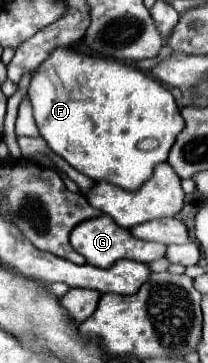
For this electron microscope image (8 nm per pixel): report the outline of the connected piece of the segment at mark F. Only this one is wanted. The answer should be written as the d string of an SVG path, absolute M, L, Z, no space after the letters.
M68 48L54 50L46 64L32 76L28 94L40 134L54 154L62 156L72 168L88 178L96 182L104 180L130 192L152 176L156 164L166 162L176 136L184 130L184 118L180 116L180 106L172 92L152 76L112 58L94 58Z

